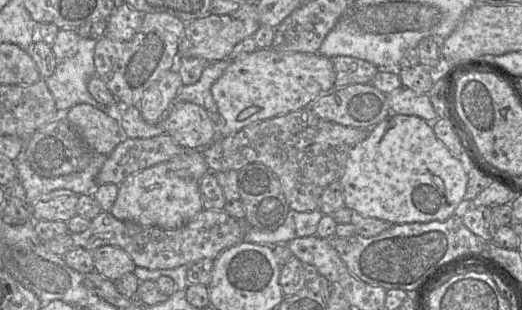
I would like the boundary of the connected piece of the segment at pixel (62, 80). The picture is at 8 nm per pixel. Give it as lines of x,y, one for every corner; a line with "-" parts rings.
81,38
78,42
77,52
70,58
59,60
53,74
45,79
46,85
52,93
56,108
61,114
65,114
70,108
78,104
89,104
96,109
106,113
121,125
123,106
120,103
109,106
100,104
90,94
87,84
96,75
94,53
98,39

